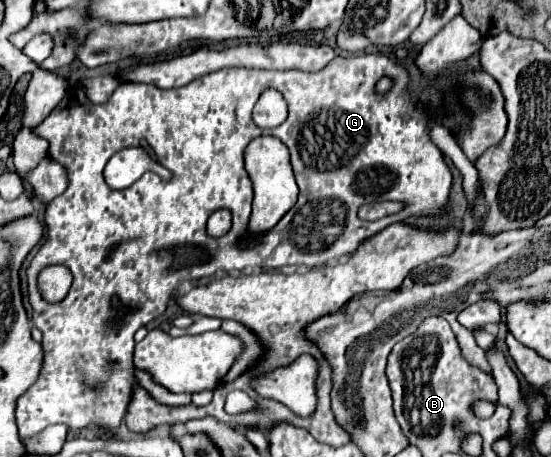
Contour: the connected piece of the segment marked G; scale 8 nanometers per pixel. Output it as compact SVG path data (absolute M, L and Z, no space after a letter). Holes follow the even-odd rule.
M358 55L358 57L336 57L332 63L328 63L324 69L316 71L316 73L306 73L306 71L262 71L262 69L246 69L246 67L230 67L230 69L220 69L220 71L214 71L210 75L204 75L196 81L192 81L190 85L186 87L180 87L180 89L168 89L168 91L162 91L154 85L136 85L136 83L120 83L116 87L116 91L112 93L112 97L106 101L106 103L92 103L86 95L86 91L82 87L70 87L64 95L64 99L58 103L58 107L54 107L54 111L40 123L32 129L34 135L42 137L42 139L48 139L50 143L50 149L48 149L48 157L56 163L60 163L66 173L68 173L68 187L66 191L56 199L52 201L48 207L46 207L46 213L44 213L44 223L46 223L46 237L44 237L44 243L40 245L38 253L34 255L34 259L30 261L30 267L26 269L26 279L28 279L28 297L30 297L30 305L32 305L32 323L36 329L42 331L42 351L44 351L44 361L42 361L42 371L36 379L36 383L24 393L18 397L18 403L16 403L16 425L18 425L18 433L20 437L30 437L30 435L36 435L40 433L44 427L48 425L54 425L54 423L64 423L68 427L88 427L88 425L98 425L102 429L116 429L118 425L122 423L124 419L124 413L126 413L126 405L128 405L128 399L130 399L130 393L132 393L132 383L134 383L134 363L133 354L135 348L134 335L140 327L144 327L146 323L150 323L154 317L162 315L166 311L166 303L168 303L168 297L170 293L186 279L202 279L202 277L210 277L214 275L218 269L224 269L224 271L234 271L234 269L244 269L244 267L268 267L268 269L278 269L282 265L308 265L308 267L314 267L314 265L324 265L328 263L330 259L338 259L338 257L344 257L344 255L350 255L356 251L356 247L366 239L366 237L372 237L376 235L378 231L382 231L384 227L392 225L392 223L398 223L398 221L404 221L406 217L430 217L430 215L438 215L442 213L442 209L448 205L448 195L450 195L450 187L452 187L452 175L450 175L450 169L446 167L444 159L442 159L442 153L440 149L430 141L428 137L428 119L430 121L440 122L432 112L435 108L435 96L443 96L445 92L439 88L427 87L425 90L409 92L406 91L406 85L408 85L408 73L406 69L396 63L396 61L390 61L386 55ZM382 77L388 77L392 79L392 87L390 91L386 93L378 93L376 91L376 83L382 79ZM266 89L276 89L280 91L284 97L286 97L286 103L288 103L288 119L274 127L274 129L260 129L254 125L252 121L252 107L254 103L258 101L258 97L266 91ZM260 135L272 135L272 137L278 137L290 151L290 163L292 163L292 169L294 169L294 175L296 175L296 181L298 181L298 187L300 187L300 197L294 205L294 209L290 209L282 219L280 223L260 235L258 239L254 239L252 243L244 245L242 247L242 231L246 227L246 219L250 215L250 201L252 201L252 183L248 179L248 175L244 173L244 147L260 137ZM142 141L154 151L154 155L158 157L158 163L164 165L166 169L172 171L172 181L164 183L164 181L151 171L147 171L136 181L133 185L130 185L127 189L122 191L114 191L106 185L104 177L102 177L102 171L104 171L104 165L108 163L108 159L121 149L127 147L140 147ZM366 201L404 201L406 203L406 211L400 211L396 215L390 215L390 217L384 217L384 219L378 219L378 221L362 221L358 219L356 211L362 203ZM218 209L230 209L232 211L232 229L226 237L222 239L210 239L206 235L206 221L208 217L218 211ZM50 263L62 263L66 265L72 275L74 275L74 281L72 281L72 287L70 287L70 293L68 297L58 303L58 305L50 305L46 301L40 299L40 293L36 289L36 275L40 269L44 269L46 265Z

